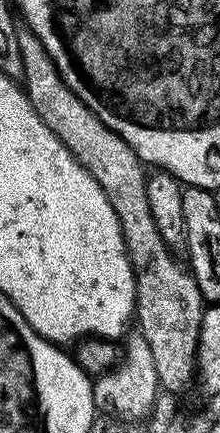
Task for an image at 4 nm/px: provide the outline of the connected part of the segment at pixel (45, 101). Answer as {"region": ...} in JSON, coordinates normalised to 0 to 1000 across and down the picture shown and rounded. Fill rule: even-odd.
{"region":[[[132,65],[82,72],[82,99],[91,102],[91,139],[109,148],[109,166],[95,187],[109,192],[118,224],[132,226],[155,256],[200,277],[200,286],[259,314],[273,326],[314,342],[323,360],[350,370],[386,393],[409,400],[455,425],[473,453],[491,453],[491,471],[509,471],[509,490],[527,490],[527,508],[545,508],[545,536],[564,545],[573,580],[591,594],[591,607],[609,621],[609,721],[618,727],[623,760],[673,785],[673,804],[691,804],[691,831],[709,841],[709,868],[718,889],[741,903],[777,901],[809,910],[845,901],[891,873],[900,841],[900,778],[909,776],[909,744],[927,700],[909,665],[891,665],[891,647],[864,635],[859,621],[827,614],[814,598],[745,564],[727,550],[727,536],[691,508],[691,487],[673,480],[673,409],[668,386],[645,367],[618,360],[618,351],[555,321],[509,296],[473,289],[455,275],[345,222],[336,208],[291,194],[255,148],[218,129],[218,120],[182,102],[182,92]]]}

